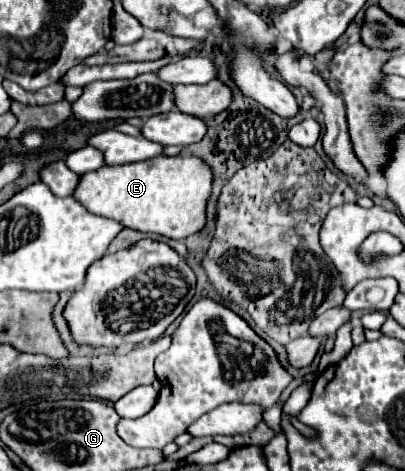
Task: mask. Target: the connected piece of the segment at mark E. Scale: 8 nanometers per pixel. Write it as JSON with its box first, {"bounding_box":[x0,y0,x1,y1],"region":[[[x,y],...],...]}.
{"bounding_box":[76,155,212,239],"region":[[[158,155],[150,161],[100,167],[80,177],[76,199],[96,215],[126,223],[128,229],[156,233],[170,239],[186,239],[206,225],[206,205],[212,193],[212,169],[200,157],[166,157]]]}

